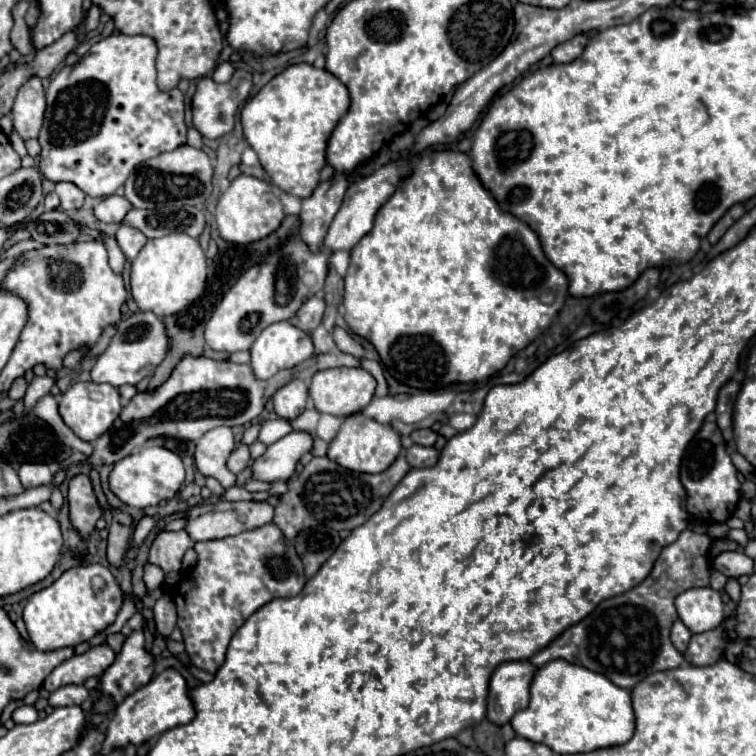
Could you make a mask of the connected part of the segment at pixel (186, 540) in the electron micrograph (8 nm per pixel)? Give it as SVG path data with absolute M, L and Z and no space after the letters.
M160 530L150 546L148 562L156 564L164 570L164 586L170 588L180 580L180 562L184 552L194 546L194 540L184 532L168 532Z

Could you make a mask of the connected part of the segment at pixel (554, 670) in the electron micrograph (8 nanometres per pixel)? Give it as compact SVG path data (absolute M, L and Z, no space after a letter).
M552 660L538 668L530 686L530 704L518 710L510 724L518 736L546 744L556 754L578 754L628 742L634 734L634 712L628 690L584 666Z

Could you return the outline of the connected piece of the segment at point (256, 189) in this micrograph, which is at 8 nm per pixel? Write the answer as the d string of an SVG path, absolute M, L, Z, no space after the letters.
M240 174L230 184L230 188L220 194L214 216L216 216L218 232L220 232L220 236L226 242L232 242L232 244L250 244L250 242L262 240L268 234L272 234L282 224L284 210L282 210L280 200L272 192L270 184L266 184L264 180L258 180L254 176Z

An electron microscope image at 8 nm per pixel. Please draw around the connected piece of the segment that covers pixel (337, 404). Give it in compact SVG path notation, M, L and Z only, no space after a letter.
M330 368L330 370L316 372L312 376L310 398L318 412L346 418L364 410L374 398L374 390L376 390L376 380L364 368Z

